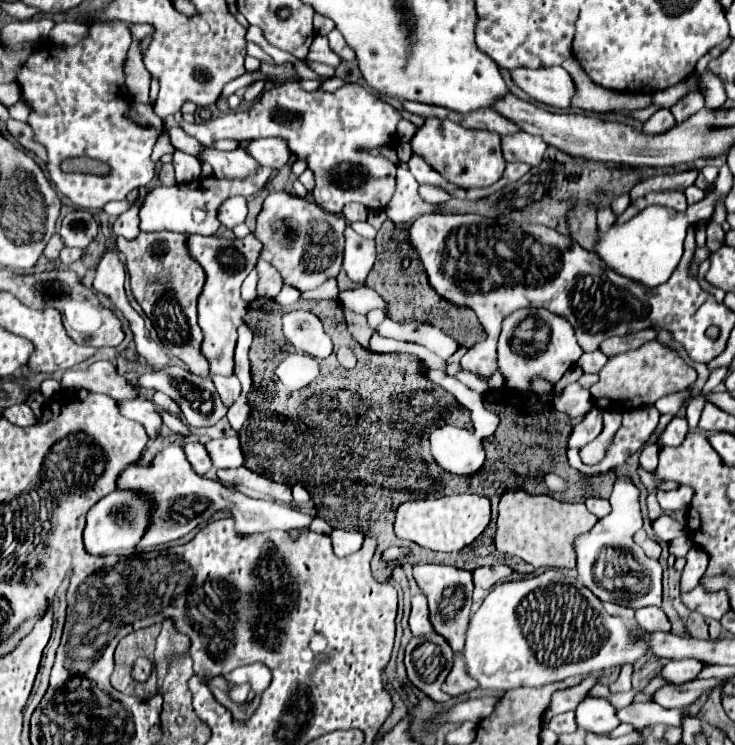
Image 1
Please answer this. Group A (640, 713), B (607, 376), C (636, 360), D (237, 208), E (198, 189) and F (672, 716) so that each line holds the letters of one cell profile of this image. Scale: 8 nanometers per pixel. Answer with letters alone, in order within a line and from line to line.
A F
B C
D
E

